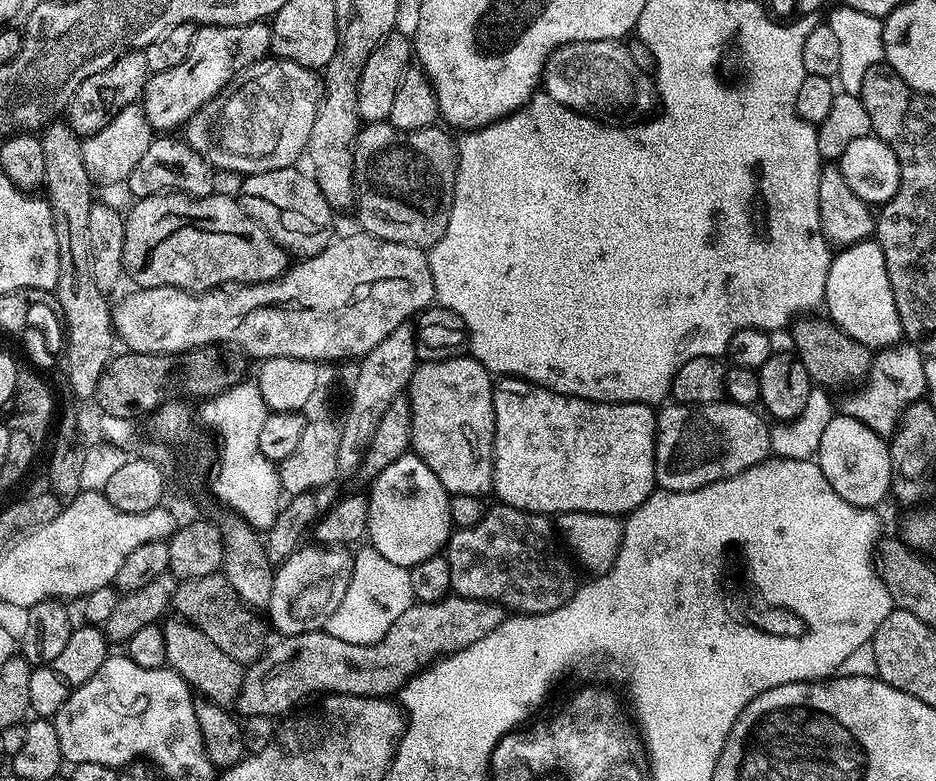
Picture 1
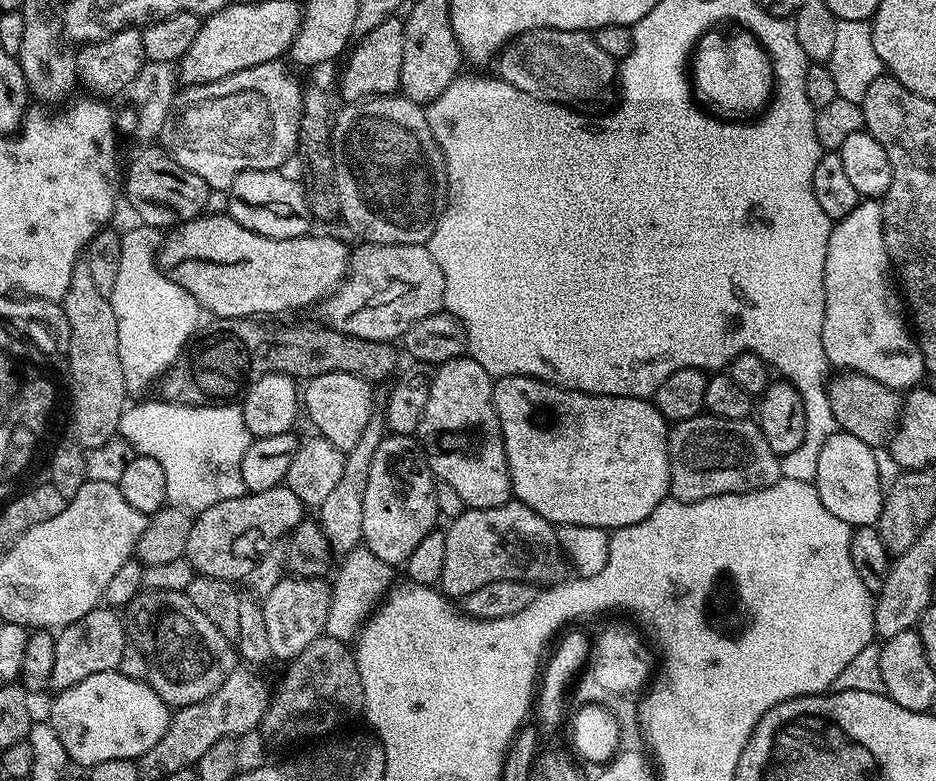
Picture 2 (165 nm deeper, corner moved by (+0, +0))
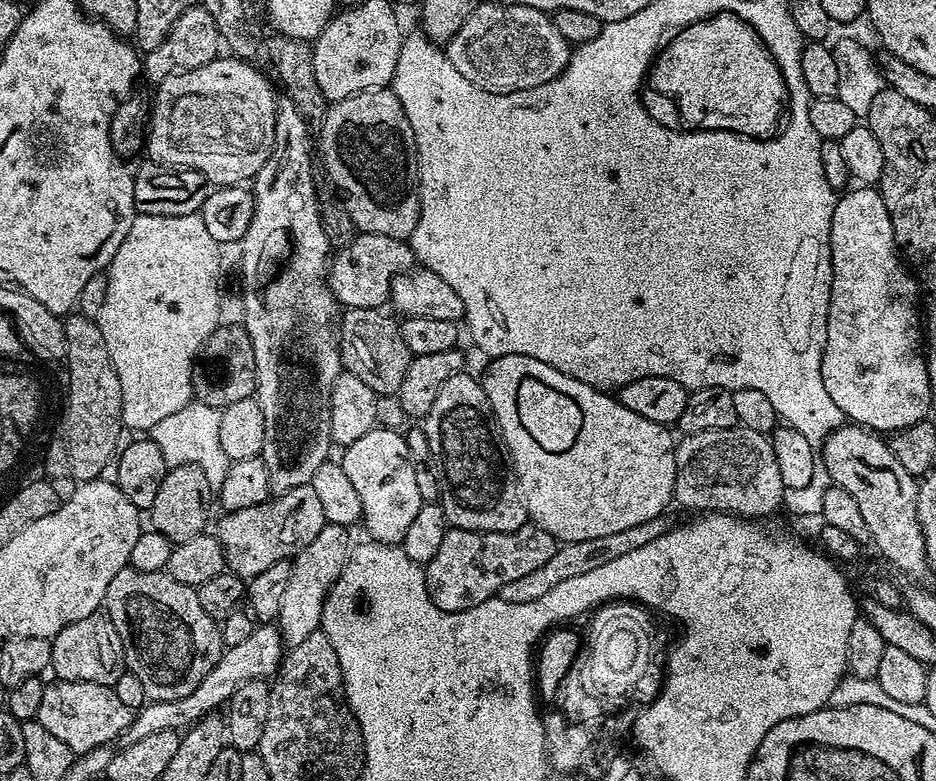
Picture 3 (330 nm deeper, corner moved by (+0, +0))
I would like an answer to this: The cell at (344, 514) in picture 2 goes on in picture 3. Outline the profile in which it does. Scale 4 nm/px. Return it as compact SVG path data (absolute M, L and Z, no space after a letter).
M325 523L324 529L291 561L291 568L286 582L286 590L282 596L281 608L278 617L280 636L288 648L298 646L310 634L320 628L320 619L328 591L342 574L348 561L350 543L348 544L349 529L337 524Z

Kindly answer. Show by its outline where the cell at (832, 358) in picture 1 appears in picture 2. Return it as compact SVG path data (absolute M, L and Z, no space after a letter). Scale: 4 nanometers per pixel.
M849 370L833 375L827 385L837 429L854 434L854 438L862 438L862 442L874 449L887 445L900 422L901 393L895 388L887 388L874 382L874 378L866 378Z

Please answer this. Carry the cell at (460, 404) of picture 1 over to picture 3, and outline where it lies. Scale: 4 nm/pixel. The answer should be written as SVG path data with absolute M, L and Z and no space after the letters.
M463 371L456 372L450 378L446 378L442 382L442 390L438 390L438 398L434 398L434 406L430 406L427 416L423 417L422 420L424 433L430 442L432 459L440 473L440 498L438 503L444 507L444 513L451 527L470 530L471 532L513 532L522 527L522 525L529 523L528 511L524 505L524 495L520 492L520 484L516 481L516 474L512 470L507 451L498 435L497 429L494 427L492 407L484 393L484 385L477 377L475 380L474 377L468 375L467 371Z

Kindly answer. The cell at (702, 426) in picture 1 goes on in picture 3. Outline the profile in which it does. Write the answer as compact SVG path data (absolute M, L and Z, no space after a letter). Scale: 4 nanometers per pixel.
M735 427L726 430L702 430L698 434L684 436L676 445L675 503L693 508L696 514L727 514L741 518L768 516L784 503L785 486L782 474L778 474L778 458L774 458L772 442L768 436L749 428Z

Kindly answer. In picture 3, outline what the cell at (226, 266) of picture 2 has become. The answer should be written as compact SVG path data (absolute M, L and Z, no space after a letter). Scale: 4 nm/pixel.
M360 232L337 252L328 265L328 288L335 294L337 305L344 308L383 309L389 303L394 278L414 267L411 243L386 238L386 234Z

